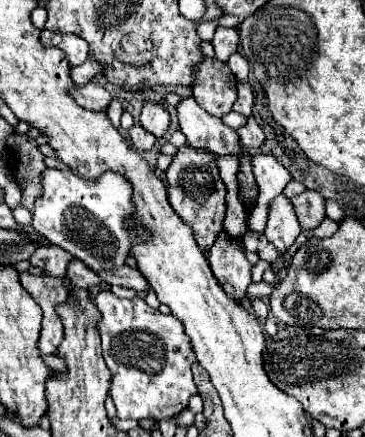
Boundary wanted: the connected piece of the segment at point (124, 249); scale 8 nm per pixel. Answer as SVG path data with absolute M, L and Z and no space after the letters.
M47 169L43 175L43 197L35 201L31 227L49 239L51 245L57 245L81 259L95 273L117 269L117 265L125 265L131 247L139 245L139 241L151 239L149 229L127 223L135 221L135 203L131 203L131 193L131 181L127 181L123 173L107 171L93 181L87 181L75 173Z

